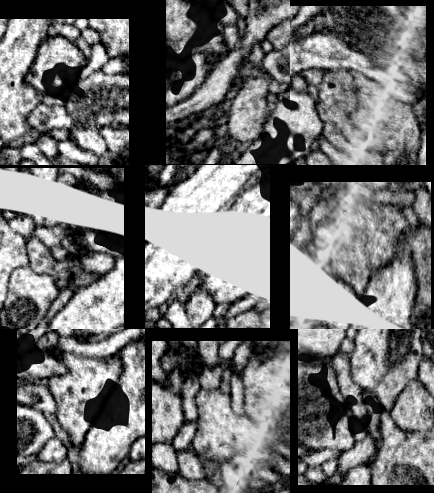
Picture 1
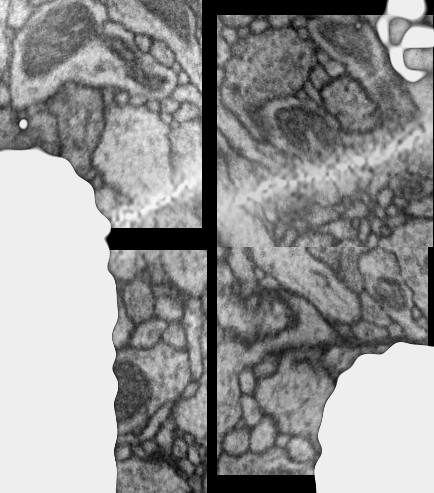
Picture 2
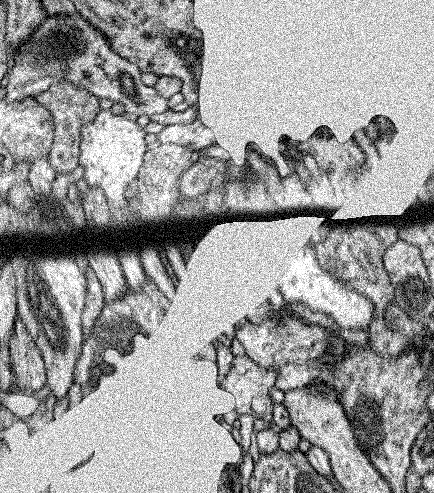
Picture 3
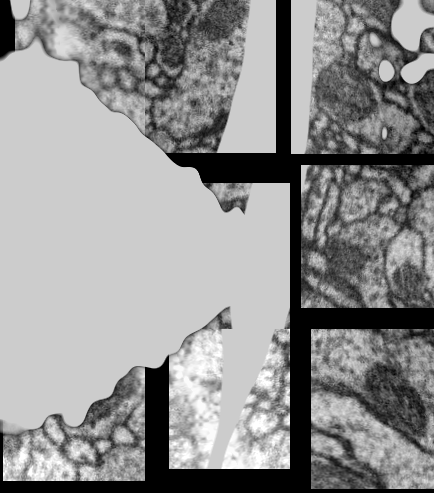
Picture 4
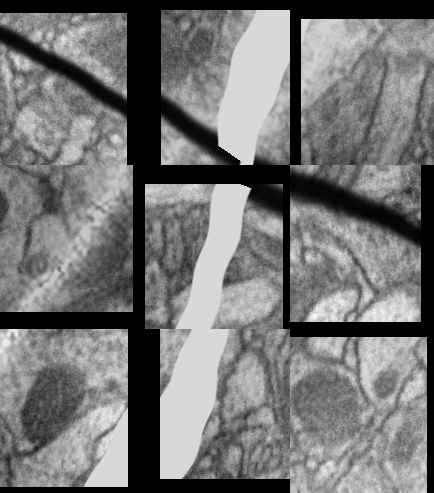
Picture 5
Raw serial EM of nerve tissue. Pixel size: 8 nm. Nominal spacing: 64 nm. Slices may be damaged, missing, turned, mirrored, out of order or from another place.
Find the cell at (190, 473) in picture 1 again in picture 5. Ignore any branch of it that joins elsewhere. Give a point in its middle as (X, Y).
(229, 461)

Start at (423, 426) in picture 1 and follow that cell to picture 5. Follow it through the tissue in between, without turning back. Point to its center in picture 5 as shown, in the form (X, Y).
(414, 387)

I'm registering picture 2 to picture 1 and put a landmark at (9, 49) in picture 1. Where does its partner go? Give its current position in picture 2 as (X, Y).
(399, 95)

